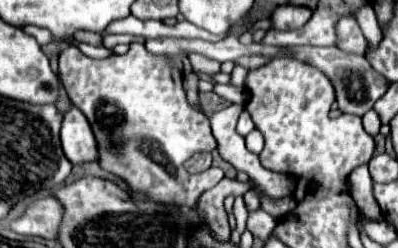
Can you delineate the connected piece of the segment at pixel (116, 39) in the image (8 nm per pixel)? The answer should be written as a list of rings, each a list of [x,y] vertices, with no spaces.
[[[104,34],[102,38],[106,48],[112,48],[116,44],[130,44],[130,40],[136,40],[136,36],[130,36],[130,34]]]

